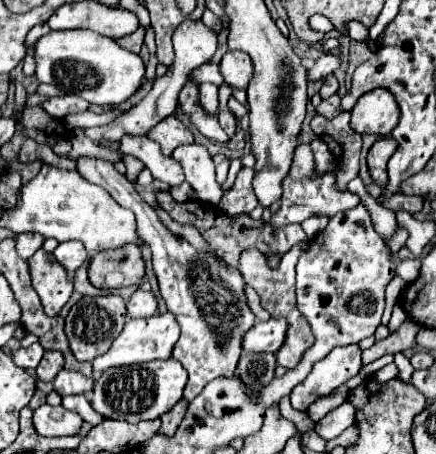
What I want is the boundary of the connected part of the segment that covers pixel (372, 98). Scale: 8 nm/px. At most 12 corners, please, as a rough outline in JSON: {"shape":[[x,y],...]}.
{"shape":[[386,87],[364,93],[350,113],[360,135],[390,135],[400,121]]}

